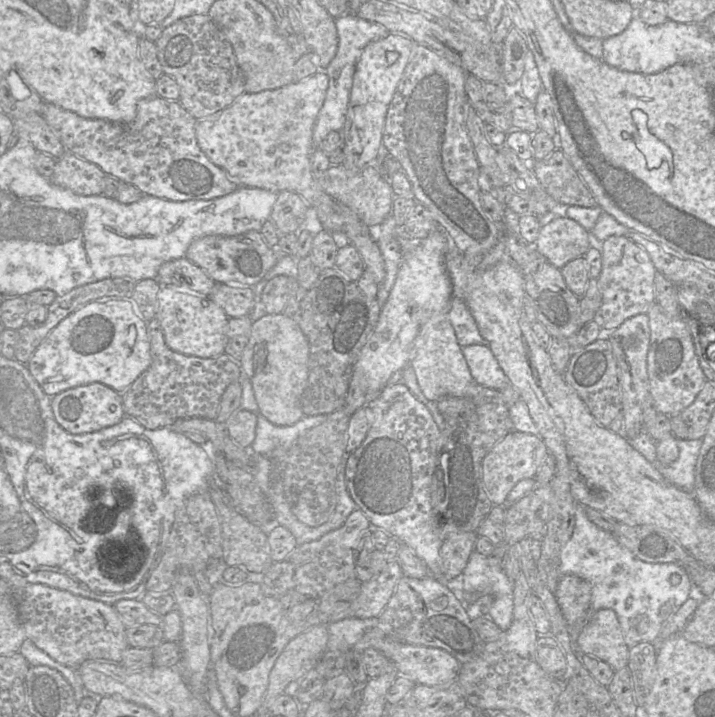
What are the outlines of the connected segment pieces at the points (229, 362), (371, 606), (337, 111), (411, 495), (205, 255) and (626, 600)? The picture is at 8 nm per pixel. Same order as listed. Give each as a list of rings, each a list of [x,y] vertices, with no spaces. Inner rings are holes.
[[[156,318],[148,322],[147,332],[151,364],[121,393],[125,417],[131,417],[147,429],[168,427],[178,420],[191,417],[215,420],[225,389],[242,378],[240,363],[225,353],[201,358],[171,350],[165,343],[162,327]]]
[[[390,560],[376,577],[361,582],[360,594],[355,601],[354,617],[377,618],[390,600],[402,576],[398,561]]]
[[[346,12],[344,15],[336,18],[335,25],[338,33],[338,48],[334,58],[324,69],[325,73],[329,77],[329,85],[324,103],[318,113],[313,129],[315,148],[319,148],[321,141],[331,131],[342,132],[346,120],[348,104],[350,101],[353,76],[363,49],[370,42],[383,39],[390,33],[390,31],[380,23],[359,18],[352,12]]]
[[[403,383],[386,385],[380,394],[368,394],[367,408],[370,426],[361,445],[347,455],[345,484],[347,491],[370,521],[372,528],[379,528],[411,548],[424,562],[428,573],[446,583],[439,550],[442,539],[435,532],[430,486],[441,445],[441,432],[426,405],[418,401]]]
[[[248,231],[242,235],[204,236],[189,245],[185,257],[203,269],[215,283],[253,287],[271,270],[280,258],[275,248],[268,246],[260,231]]]
[[[579,503],[575,507],[573,534],[559,554],[556,569],[562,576],[573,574],[591,584],[590,613],[603,608],[614,610],[629,648],[640,642],[656,643],[663,625],[660,607],[671,603],[679,608],[690,597],[692,588],[696,588],[682,566],[675,563],[649,563],[637,558],[612,533],[590,521],[585,507]],[[616,566],[621,567],[620,572],[615,571]]]

